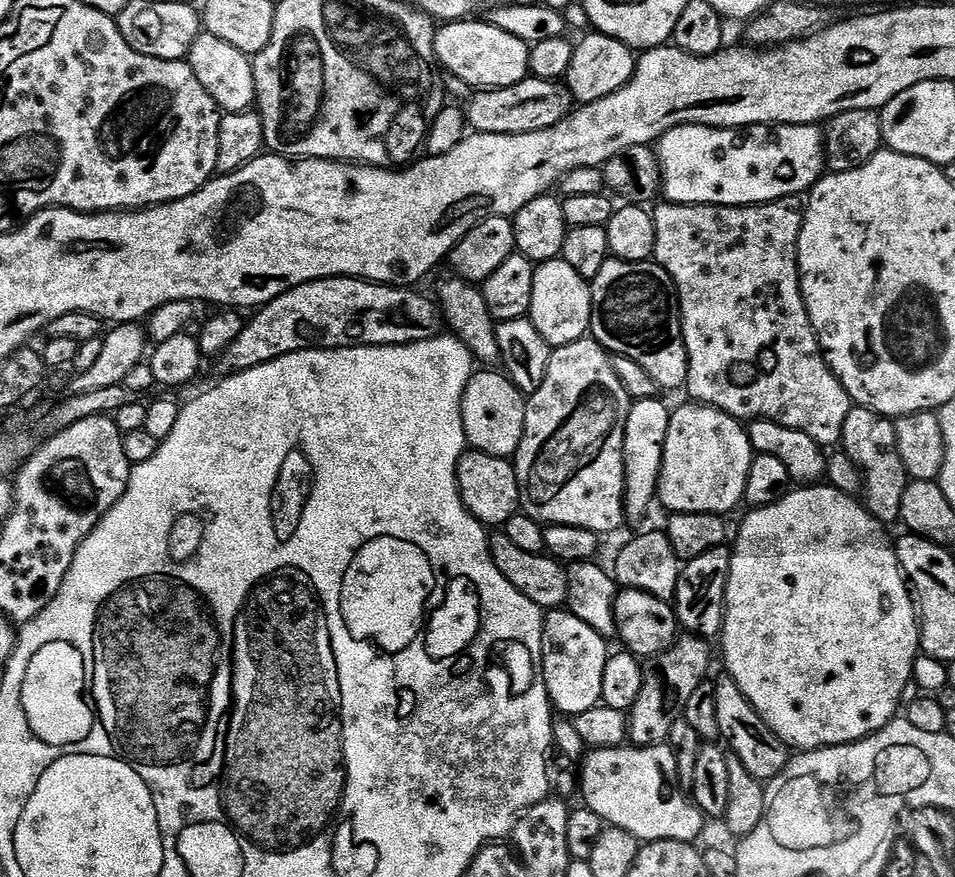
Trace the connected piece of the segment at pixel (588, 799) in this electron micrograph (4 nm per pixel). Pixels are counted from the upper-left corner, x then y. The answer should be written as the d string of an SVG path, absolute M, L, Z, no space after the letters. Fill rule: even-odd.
M667 743L648 748L598 748L587 754L584 769L578 772L578 788L581 793L584 791L583 803L601 816L605 825L626 830L641 842L699 841L706 817L681 787L676 754Z

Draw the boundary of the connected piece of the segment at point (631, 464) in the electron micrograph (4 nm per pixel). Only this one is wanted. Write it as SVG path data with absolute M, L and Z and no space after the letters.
M660 398L635 401L628 409L624 427L624 506L629 517L640 516L658 496L666 430L670 430L670 408Z

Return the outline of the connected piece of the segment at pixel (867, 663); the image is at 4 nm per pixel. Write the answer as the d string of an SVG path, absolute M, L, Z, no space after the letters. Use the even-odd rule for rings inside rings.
M820 486L797 487L795 490L788 491L778 502L774 502L770 506L751 509L747 513L749 516L740 524L740 533L736 536L736 545L731 545L730 548L732 561L730 562L730 574L728 575L726 598L724 599L724 631L722 633L722 641L724 640L724 664L728 667L725 668L727 675L731 676L732 681L738 686L738 690L742 690L744 697L754 706L754 710L760 715L762 722L766 722L766 726L770 726L770 730L774 730L774 734L778 734L778 738L781 742L788 745L789 749L799 750L800 752L813 752L816 748L833 748L839 744L854 744L858 740L864 740L868 736L873 736L878 730L882 730L887 726L897 715L896 710L898 711L901 707L900 699L902 698L903 687L912 679L912 667L920 652L918 608L914 603L913 593L906 583L906 577L900 570L900 563L896 557L893 541L891 539L888 541L888 536L884 533L887 532L885 525L881 524L875 516L869 514L868 509L864 507L863 503L855 495L847 492L839 492L831 486L823 486L824 488L816 487Z

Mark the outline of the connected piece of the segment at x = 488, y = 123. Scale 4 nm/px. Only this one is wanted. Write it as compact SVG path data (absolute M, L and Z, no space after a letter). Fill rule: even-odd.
M529 78L514 86L489 88L475 93L476 96L466 104L468 127L472 132L486 134L530 134L558 126L567 120L574 111L572 91L563 83L554 80Z

